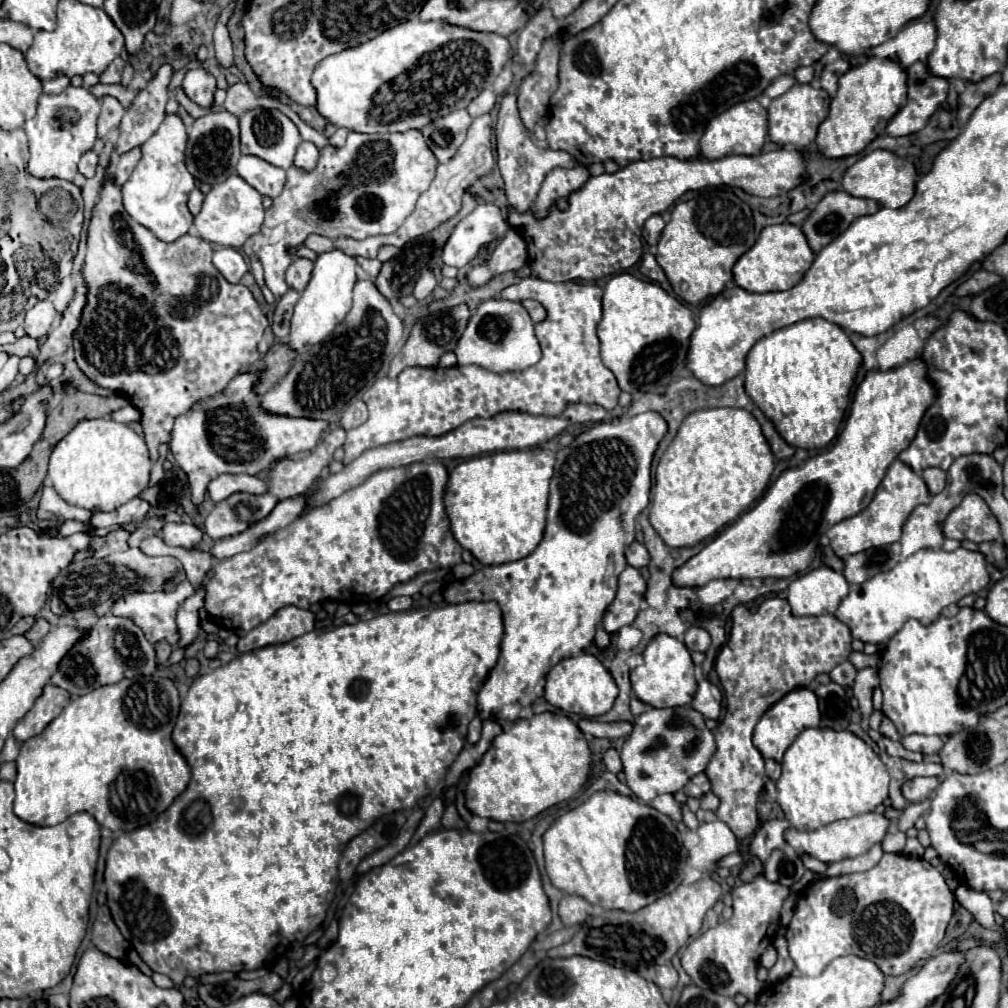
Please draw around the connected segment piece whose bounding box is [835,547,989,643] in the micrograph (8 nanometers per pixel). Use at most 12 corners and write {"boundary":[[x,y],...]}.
{"boundary":[[963,547],[921,549],[849,585],[835,617],[863,643],[989,585]]}

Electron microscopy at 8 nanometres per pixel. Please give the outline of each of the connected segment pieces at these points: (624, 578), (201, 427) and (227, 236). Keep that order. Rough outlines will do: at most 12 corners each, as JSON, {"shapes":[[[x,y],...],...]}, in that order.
{"shapes":[[[627,565],[603,615],[607,633],[635,621],[647,583]],[[257,373],[177,417],[169,443],[199,505],[221,473],[311,451],[325,421],[265,413]],[[239,175],[213,185],[195,227],[213,253],[261,229],[261,193]]]}

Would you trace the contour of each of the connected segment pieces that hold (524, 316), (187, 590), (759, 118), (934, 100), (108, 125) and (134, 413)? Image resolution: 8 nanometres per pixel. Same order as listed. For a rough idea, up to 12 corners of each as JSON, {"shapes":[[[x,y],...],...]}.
{"shapes":[[[485,299],[459,365],[523,371],[541,347],[521,301]],[[189,581],[173,591],[131,593],[111,611],[131,619],[151,643],[177,645],[175,615],[193,595]],[[737,103],[711,119],[701,137],[707,159],[759,155],[767,111]],[[923,61],[907,69],[909,99],[885,129],[891,137],[921,131],[945,101],[947,79]],[[103,97],[97,137],[119,127],[125,109],[115,97]],[[127,405],[111,415],[117,423],[133,423],[141,413]]]}

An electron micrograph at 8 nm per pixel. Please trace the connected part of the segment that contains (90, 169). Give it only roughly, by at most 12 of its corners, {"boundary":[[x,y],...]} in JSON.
{"boundary":[[87,151],[79,161],[79,173],[93,177],[97,155]]}

